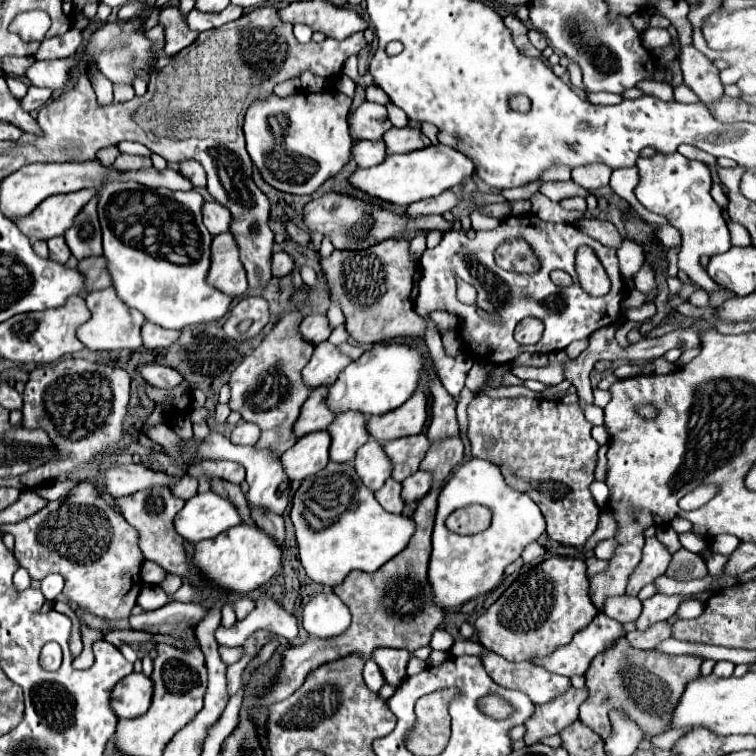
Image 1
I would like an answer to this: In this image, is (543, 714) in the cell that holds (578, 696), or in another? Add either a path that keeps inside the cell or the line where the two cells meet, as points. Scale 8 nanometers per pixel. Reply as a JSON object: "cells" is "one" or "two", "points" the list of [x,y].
{"cells":"one","points":[[563,712]]}

